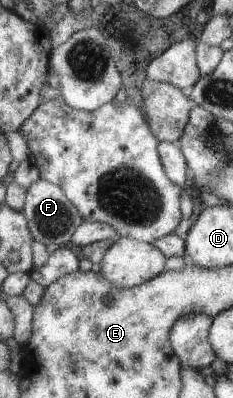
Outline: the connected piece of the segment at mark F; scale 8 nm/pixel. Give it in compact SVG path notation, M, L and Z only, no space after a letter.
M41 178L26 190L22 213L27 217L28 227L34 240L44 244L49 250L70 245L73 233L85 221L60 186Z

